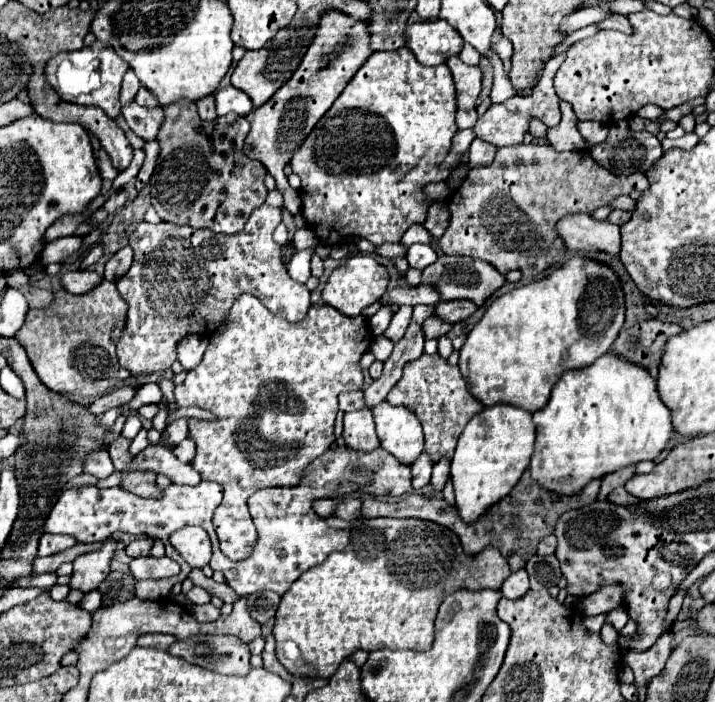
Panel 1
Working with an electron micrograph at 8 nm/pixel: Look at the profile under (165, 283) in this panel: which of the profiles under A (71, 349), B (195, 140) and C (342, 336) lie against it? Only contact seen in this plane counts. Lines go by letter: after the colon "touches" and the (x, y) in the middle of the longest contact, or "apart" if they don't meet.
A: touches (126, 303)
B: touches (211, 229)
C: touches (264, 307)

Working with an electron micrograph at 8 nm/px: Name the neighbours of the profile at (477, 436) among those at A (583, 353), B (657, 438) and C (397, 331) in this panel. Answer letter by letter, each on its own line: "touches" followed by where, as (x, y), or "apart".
A: touches (511, 405)
B: touches (534, 442)
C: apart

